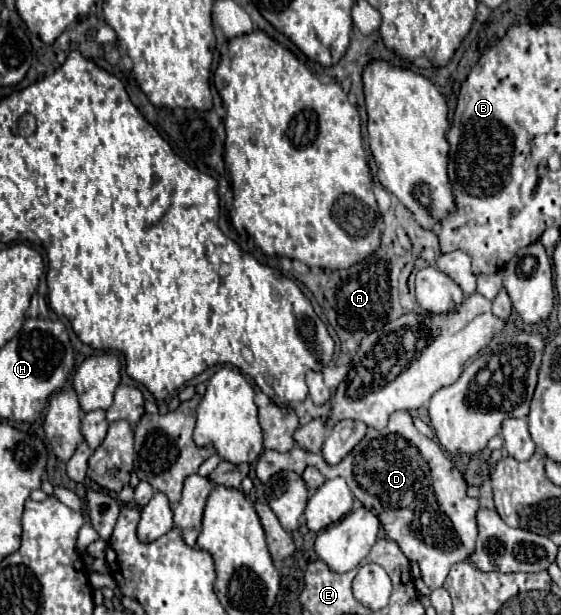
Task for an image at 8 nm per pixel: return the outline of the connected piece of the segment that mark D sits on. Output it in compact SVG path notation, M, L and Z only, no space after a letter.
M406 411L392 413L384 431L368 429L366 437L336 467L328 467L322 455L308 455L300 447L286 453L266 449L256 461L254 473L260 483L266 483L280 471L302 473L306 465L318 467L326 479L334 479L332 475L346 479L356 499L378 515L386 535L398 543L410 561L420 565L422 579L430 589L442 587L454 563L468 561L476 545L476 511L480 507L494 507L490 479L482 483L480 499L468 497L466 483L454 461L434 439L428 439L414 427Z

